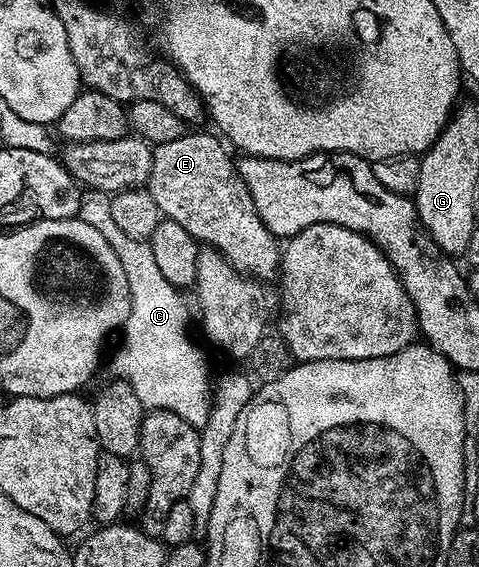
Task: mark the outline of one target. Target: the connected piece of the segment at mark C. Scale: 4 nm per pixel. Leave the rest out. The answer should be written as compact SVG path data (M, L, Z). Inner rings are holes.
M85 190L80 197L78 218L106 237L110 249L118 253L118 261L122 261L126 282L130 285L130 317L126 317L119 336L120 348L112 359L112 371L116 374L113 376L128 383L148 411L176 413L182 421L190 421L190 425L201 429L210 417L214 379L208 376L203 353L188 336L190 320L183 294L162 277L147 241L126 237L126 233L118 229L110 213L109 192Z

